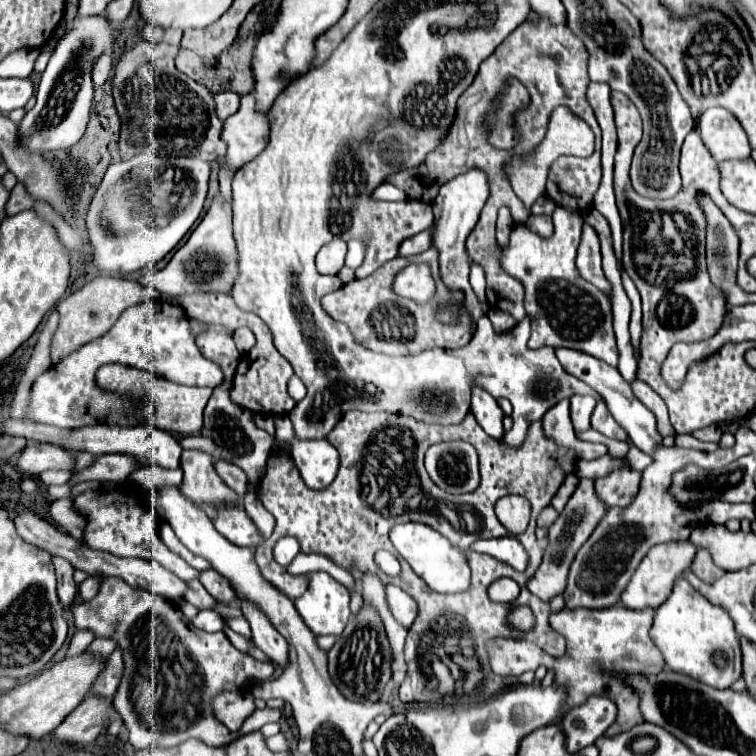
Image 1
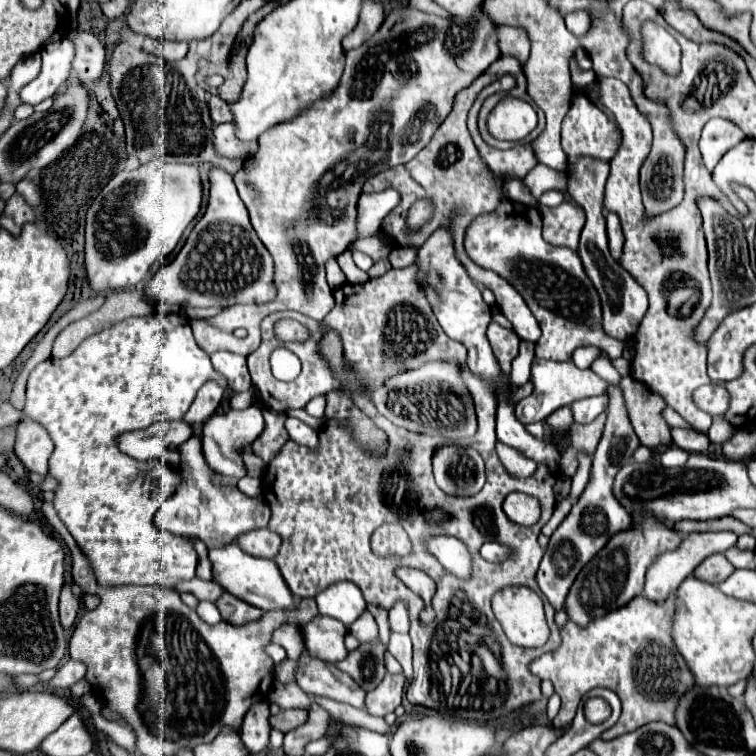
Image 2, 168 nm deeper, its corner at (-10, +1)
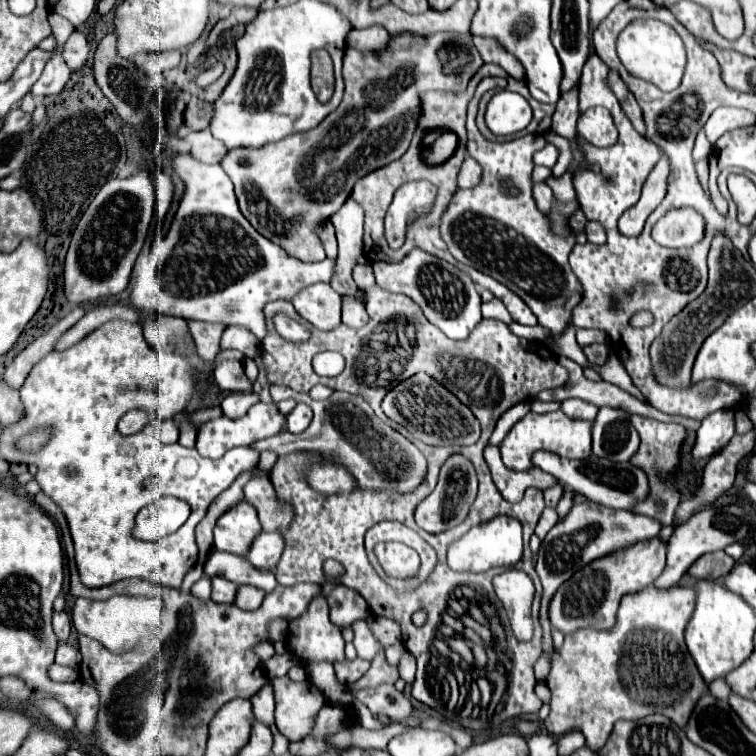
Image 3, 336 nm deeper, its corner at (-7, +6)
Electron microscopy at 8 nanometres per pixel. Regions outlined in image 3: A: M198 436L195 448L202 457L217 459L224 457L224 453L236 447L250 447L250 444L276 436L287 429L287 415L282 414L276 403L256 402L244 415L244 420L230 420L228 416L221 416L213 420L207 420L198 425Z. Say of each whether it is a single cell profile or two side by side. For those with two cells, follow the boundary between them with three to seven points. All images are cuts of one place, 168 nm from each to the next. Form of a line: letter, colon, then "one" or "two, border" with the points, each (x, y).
A: one

